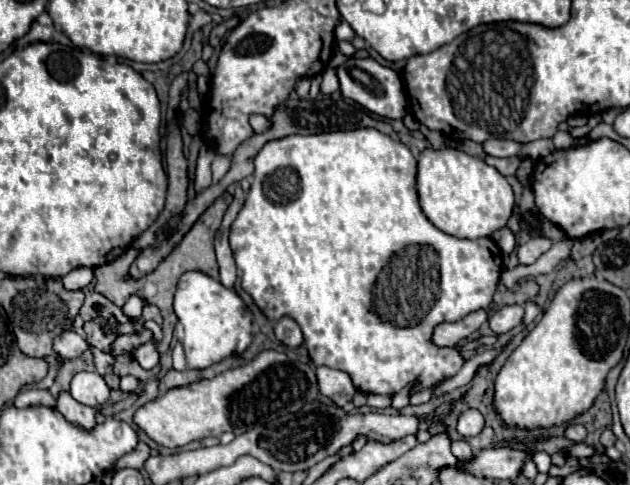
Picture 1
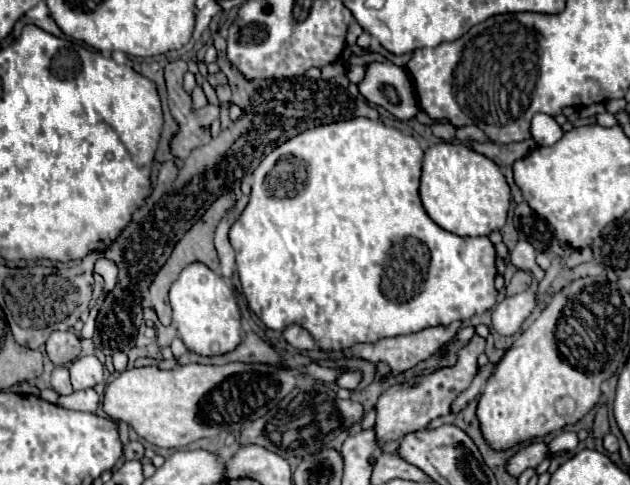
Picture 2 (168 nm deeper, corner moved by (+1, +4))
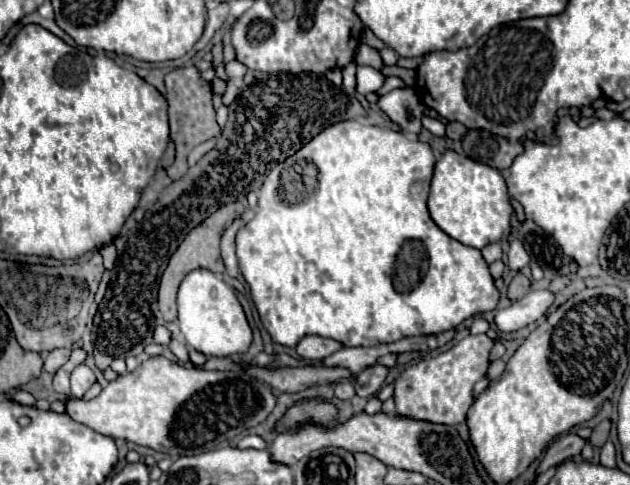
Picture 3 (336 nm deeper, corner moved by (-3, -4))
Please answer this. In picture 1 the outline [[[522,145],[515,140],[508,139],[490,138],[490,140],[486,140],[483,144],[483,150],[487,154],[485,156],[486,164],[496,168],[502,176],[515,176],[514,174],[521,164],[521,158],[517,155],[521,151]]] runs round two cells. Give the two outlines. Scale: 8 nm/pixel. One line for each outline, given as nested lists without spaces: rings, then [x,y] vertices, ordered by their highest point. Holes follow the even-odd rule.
[[[490,138],[490,140],[484,142],[483,150],[489,156],[509,158],[511,156],[517,156],[521,151],[522,145],[515,142],[515,140]]]
[[[485,156],[486,164],[496,168],[502,176],[509,177],[515,176],[516,170],[518,170],[521,164],[521,158],[518,156],[511,156],[509,158],[499,158],[495,156]]]

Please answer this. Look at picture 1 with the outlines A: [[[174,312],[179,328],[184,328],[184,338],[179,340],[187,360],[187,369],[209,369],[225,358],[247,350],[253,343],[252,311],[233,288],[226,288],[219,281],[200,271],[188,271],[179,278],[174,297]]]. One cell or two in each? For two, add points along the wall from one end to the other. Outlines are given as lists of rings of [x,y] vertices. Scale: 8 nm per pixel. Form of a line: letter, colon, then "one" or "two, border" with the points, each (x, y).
A: one

